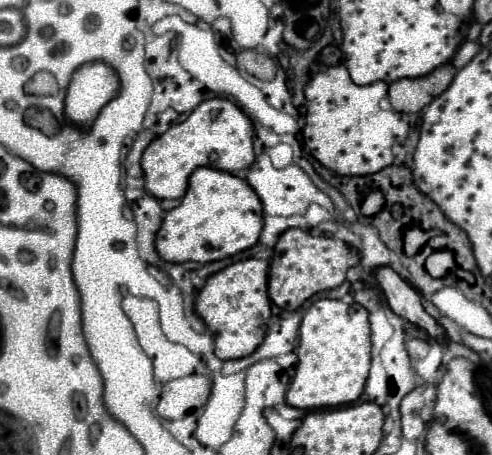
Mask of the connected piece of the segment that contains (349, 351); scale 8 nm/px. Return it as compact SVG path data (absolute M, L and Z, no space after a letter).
M317 300L307 314L303 316L301 328L299 328L299 348L297 348L299 364L297 374L287 390L287 404L295 408L323 408L323 406L339 406L339 404L351 404L359 400L365 388L365 380L369 376L371 368L371 324L369 324L369 312L361 304L345 304L341 300Z

